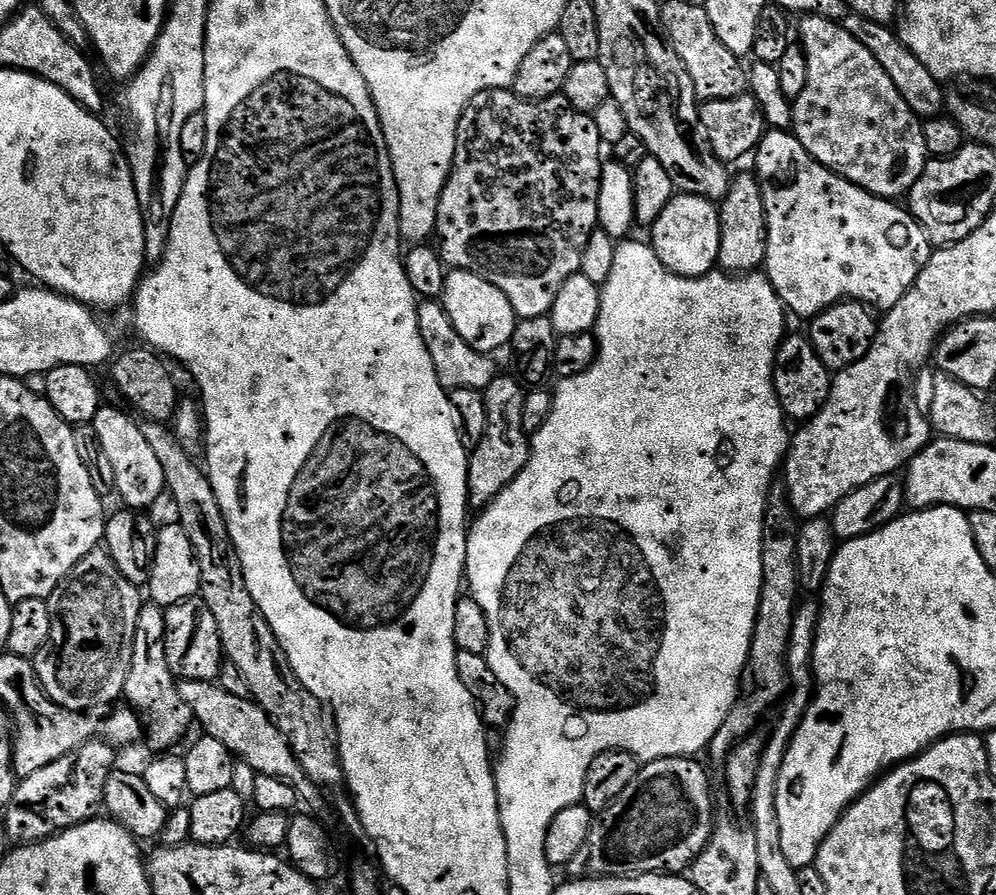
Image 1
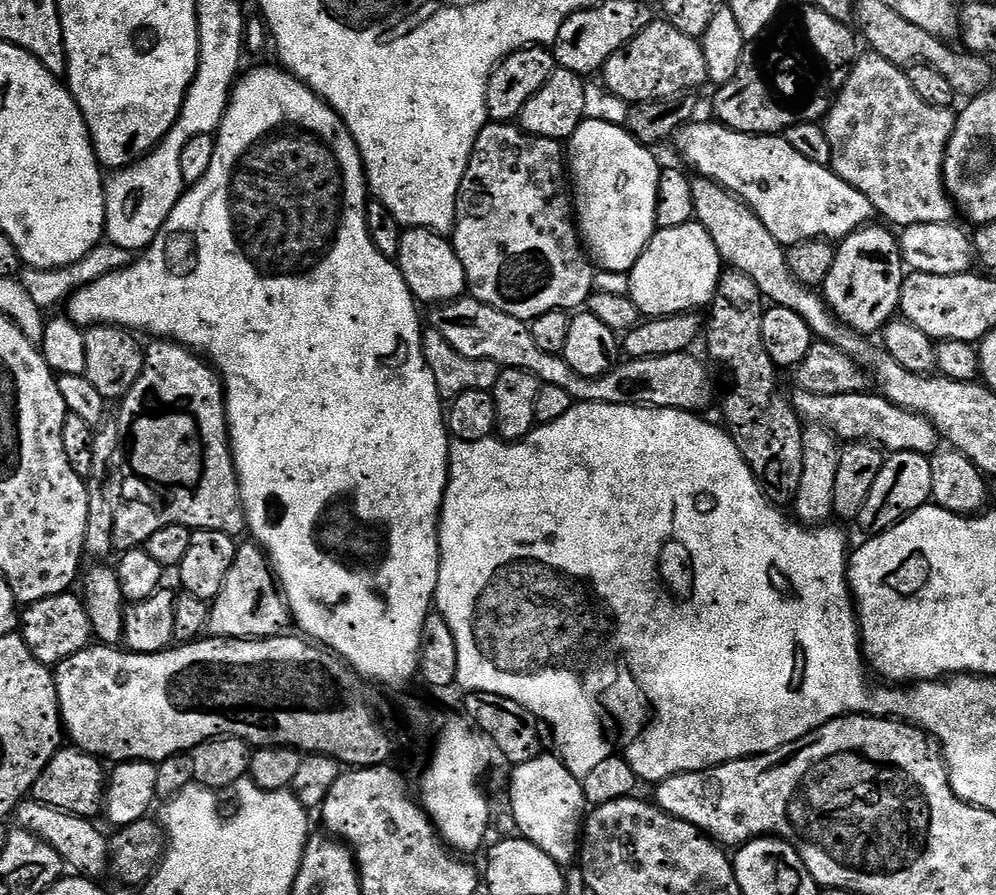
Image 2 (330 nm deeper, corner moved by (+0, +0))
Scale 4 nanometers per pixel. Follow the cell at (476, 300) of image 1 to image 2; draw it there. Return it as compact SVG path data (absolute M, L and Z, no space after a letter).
M409 228L404 231L398 267L404 275L406 286L421 305L439 306L450 300L459 300L468 292L466 270L462 270L462 262L458 262L451 239L431 228Z

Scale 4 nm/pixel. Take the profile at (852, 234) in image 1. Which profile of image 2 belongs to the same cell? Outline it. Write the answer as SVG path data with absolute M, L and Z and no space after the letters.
M723 122L696 123L689 123L678 133L680 152L688 159L687 167L697 177L721 184L729 192L739 196L745 204L756 211L758 218L766 226L766 230L774 234L779 244L791 246L802 244L807 240L822 239L839 242L851 232L859 232L871 221L868 219L874 216L872 203L870 198L866 198L866 194L854 190L854 186L850 186L837 176L831 167L823 168L802 158L802 154L798 154L798 150L794 150L794 146L790 146L790 142L786 142L783 135L739 132Z

